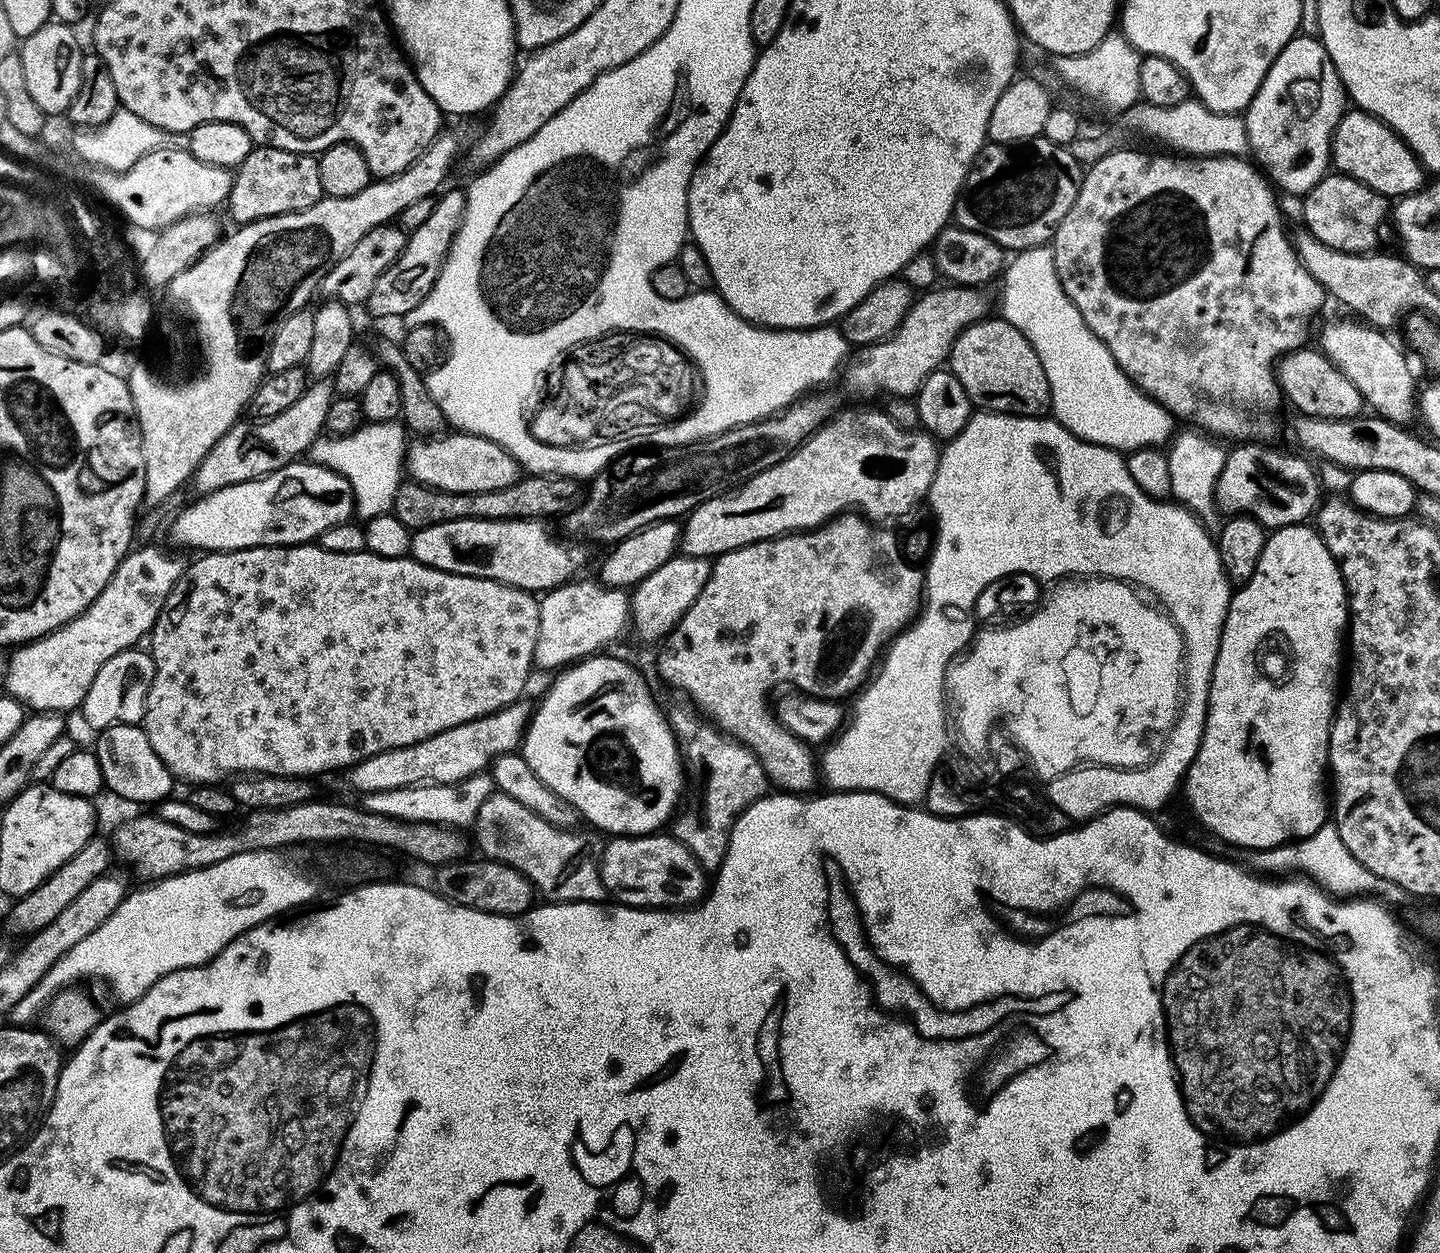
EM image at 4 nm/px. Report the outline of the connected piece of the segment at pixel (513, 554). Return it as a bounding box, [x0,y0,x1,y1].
[410,520,588,594]

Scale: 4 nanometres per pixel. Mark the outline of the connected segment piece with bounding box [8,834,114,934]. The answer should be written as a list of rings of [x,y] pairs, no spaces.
[[[100,834],[93,835],[92,839],[86,842],[86,846],[82,846],[82,850],[78,850],[72,860],[67,860],[58,870],[54,870],[54,874],[50,874],[50,878],[46,878],[42,886],[19,897],[13,903],[16,905],[8,912],[9,926],[20,932],[28,932],[27,934],[35,934],[50,926],[50,922],[54,922],[54,918],[58,918],[58,914],[62,914],[62,910],[66,910],[66,906],[70,906],[70,902],[74,902],[74,898],[78,898],[78,894],[82,894],[82,890],[86,890],[90,882],[111,869],[108,868],[111,864],[114,864],[114,849],[111,843],[105,837],[103,840]]]

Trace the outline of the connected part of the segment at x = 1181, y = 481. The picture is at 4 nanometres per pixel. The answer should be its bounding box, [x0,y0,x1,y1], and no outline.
[1168,428,1227,532]

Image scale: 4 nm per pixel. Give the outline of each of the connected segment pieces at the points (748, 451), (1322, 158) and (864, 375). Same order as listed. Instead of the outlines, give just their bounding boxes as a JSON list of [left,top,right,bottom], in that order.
[[567,394,834,546],[1242,34,1346,196],[847,286,989,397]]

